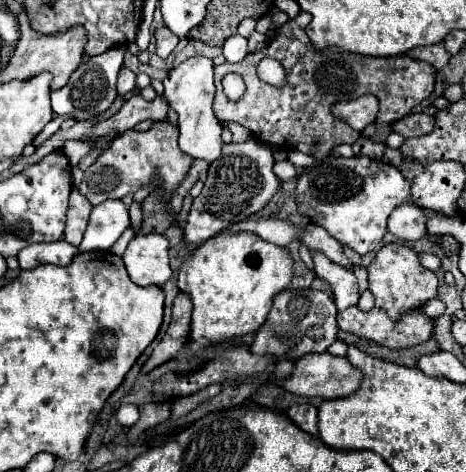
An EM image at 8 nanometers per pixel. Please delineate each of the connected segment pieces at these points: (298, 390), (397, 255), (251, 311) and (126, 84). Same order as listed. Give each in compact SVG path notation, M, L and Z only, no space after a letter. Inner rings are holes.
M329 352L323 354L305 354L297 360L293 374L281 382L281 386L299 396L321 396L321 398L345 398L353 394L363 382L363 370L351 366L349 358L333 356Z
M391 242L383 246L377 252L371 266L367 268L367 272L369 272L369 290L375 296L375 306L383 308L393 320L397 320L405 310L421 308L427 300L435 298L437 294L437 276L431 270L423 268L417 260L417 252L405 244Z
M221 232L191 250L183 258L177 284L193 300L189 334L193 352L197 354L209 344L255 332L267 320L273 298L291 286L293 276L295 260L289 250L267 244L253 232Z
M123 66L123 70L119 72L119 80L117 80L117 92L123 96L127 92L131 92L135 88L135 72L129 70L127 66Z

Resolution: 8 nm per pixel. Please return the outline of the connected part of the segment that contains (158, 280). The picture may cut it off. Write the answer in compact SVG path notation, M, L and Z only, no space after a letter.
M137 234L123 254L131 280L139 286L163 286L171 278L167 250L165 236Z

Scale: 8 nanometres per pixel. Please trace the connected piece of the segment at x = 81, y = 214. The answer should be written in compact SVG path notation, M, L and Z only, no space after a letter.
M73 188L71 190L71 196L69 196L67 226L65 226L65 234L63 234L63 238L69 244L73 244L73 246L79 246L81 244L91 208L93 208L91 202L87 202L87 198L83 198L83 194L79 194L77 188Z

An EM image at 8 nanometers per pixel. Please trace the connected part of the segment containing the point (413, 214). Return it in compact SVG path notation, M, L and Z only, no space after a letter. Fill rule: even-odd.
M407 202L407 204L403 204L391 212L387 230L395 238L415 242L415 240L427 236L427 220L429 218L427 218L423 208Z

